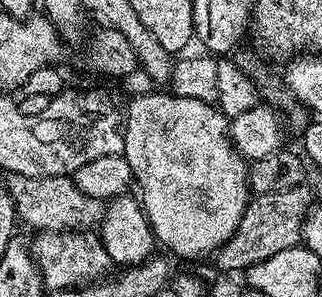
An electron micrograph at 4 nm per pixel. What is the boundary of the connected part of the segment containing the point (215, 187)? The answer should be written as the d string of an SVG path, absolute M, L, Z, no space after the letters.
M151 92L149 94L137 94L131 99L132 103L128 106L128 114L123 115L122 125L124 127L124 159L130 164L132 176L135 185L140 186L140 194L138 201L148 218L148 222L152 226L152 231L155 234L157 241L166 246L172 253L180 258L188 258L194 260L208 257L224 246L226 240L230 238L237 230L238 224L241 222L242 212L247 208L250 201L250 191L248 189L248 166L246 159L236 151L236 145L232 143L232 135L230 133L230 122L225 117L223 111L215 105L203 102L198 99L180 98L179 95L173 92L166 94L158 94Z

